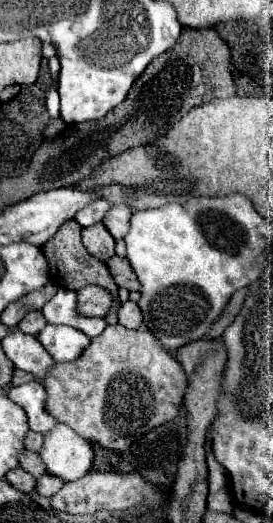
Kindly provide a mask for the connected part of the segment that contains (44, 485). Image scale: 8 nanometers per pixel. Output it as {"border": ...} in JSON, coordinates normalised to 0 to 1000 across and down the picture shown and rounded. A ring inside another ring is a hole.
{"border":[[[161,906],[161,910],[147,910],[147,914],[132,918],[132,941],[139,941],[147,948],[176,948],[176,952],[183,952],[198,941],[212,941],[227,929],[234,929],[234,922],[227,922],[220,914],[183,910],[183,906]]]}

